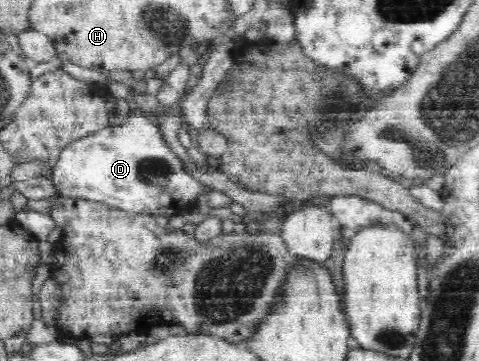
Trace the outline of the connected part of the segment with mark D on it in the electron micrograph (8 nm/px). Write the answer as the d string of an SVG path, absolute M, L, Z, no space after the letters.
M136 109L132 110L123 125L113 125L107 130L89 135L88 137L79 139L76 142L69 143L69 145L65 147L63 151L61 151L59 161L57 161L56 171L53 173L53 178L51 180L52 185L56 188L57 193L63 195L64 197L102 201L108 203L111 207L117 207L128 212L144 214L155 214L155 211L157 211L159 207L173 207L176 212L181 214L184 212L189 212L191 210L191 206L194 206L195 202L199 198L200 189L204 186L198 179L194 178L191 174L183 170L181 161L163 140L163 136L161 135L161 131L159 131L155 119L145 117L143 112Z

